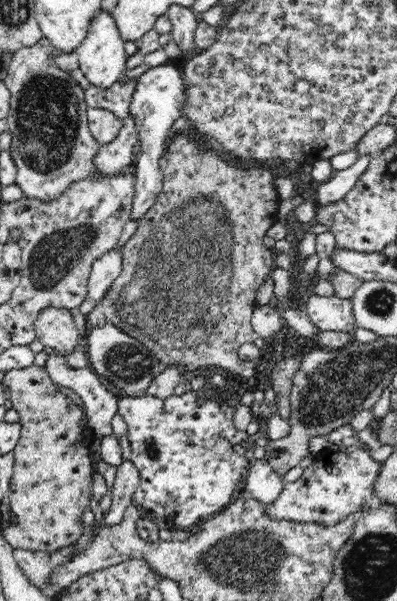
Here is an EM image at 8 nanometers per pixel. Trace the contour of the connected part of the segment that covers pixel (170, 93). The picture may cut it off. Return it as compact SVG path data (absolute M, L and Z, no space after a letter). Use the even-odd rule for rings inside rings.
M174 61L168 64L159 65L150 68L138 77L138 85L128 116L136 120L138 136L140 136L141 150L135 155L134 169L132 174L134 178L134 199L130 212L132 221L140 221L150 207L158 199L158 193L162 191L163 175L160 170L159 161L164 153L166 140L170 137L170 129L176 123L176 120L182 115L182 105L186 103L187 91L185 91L184 82L182 81L182 69L180 62Z

